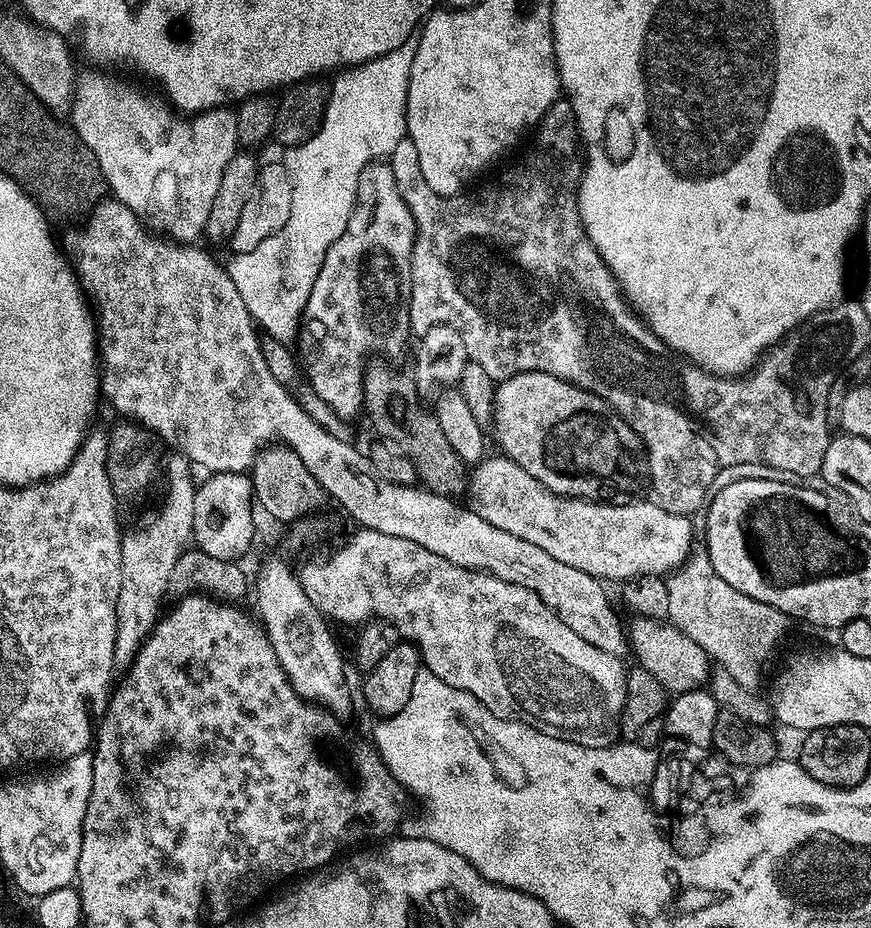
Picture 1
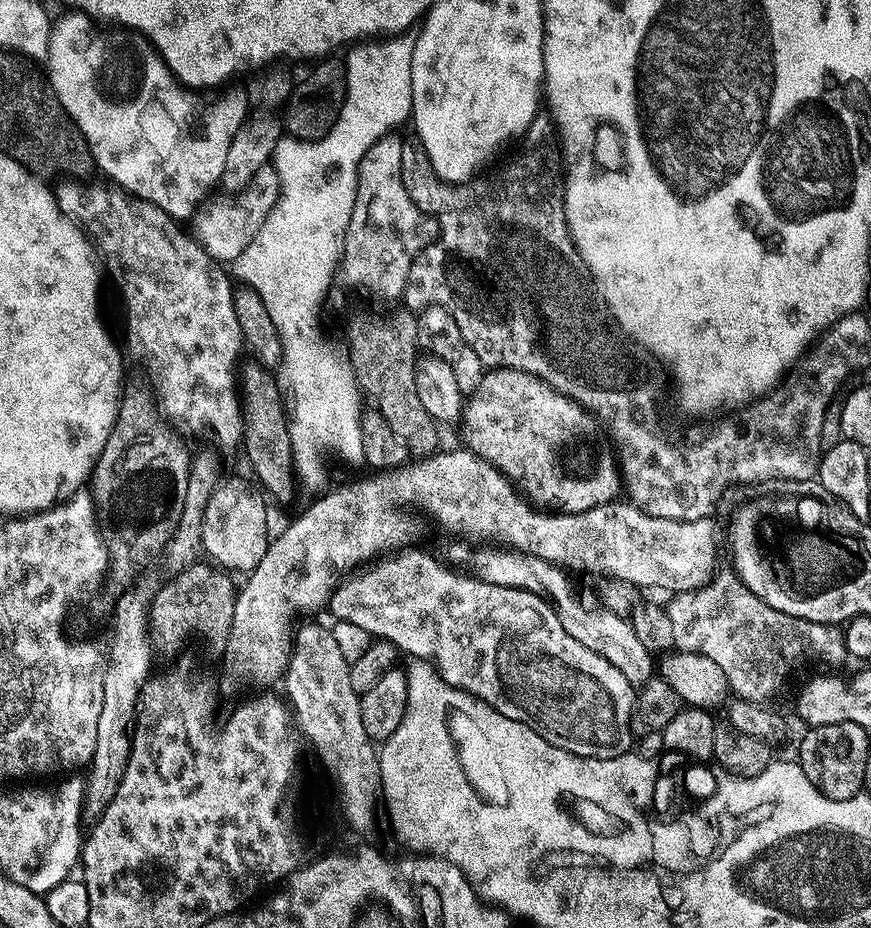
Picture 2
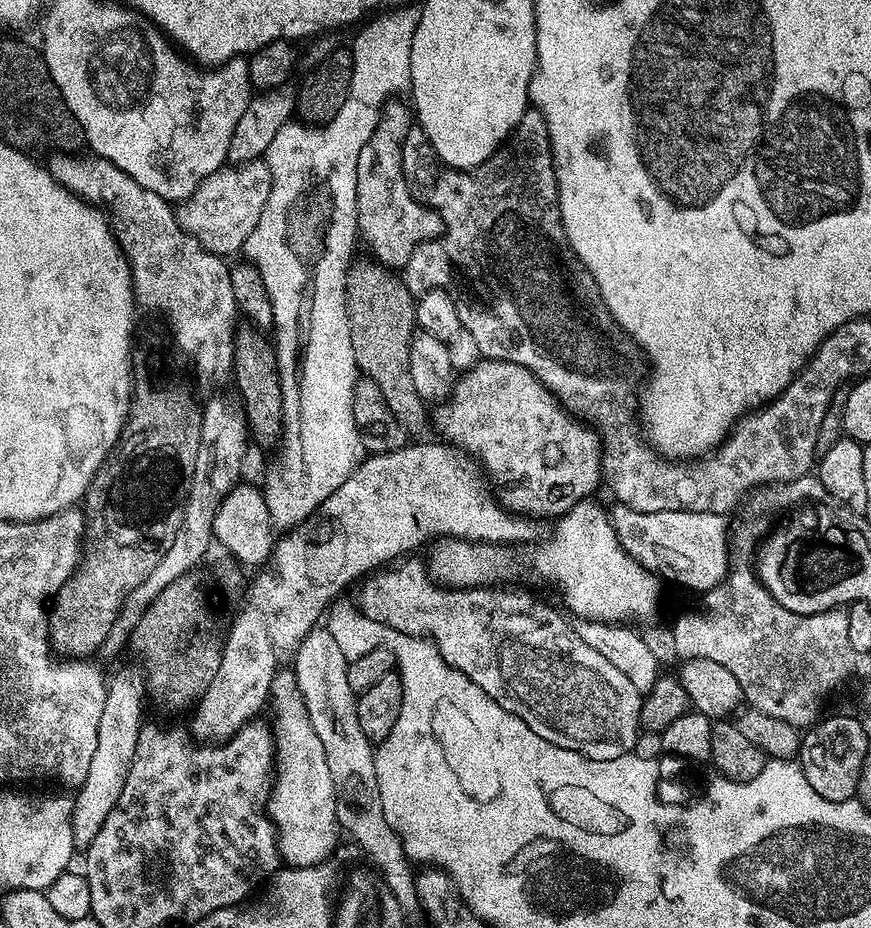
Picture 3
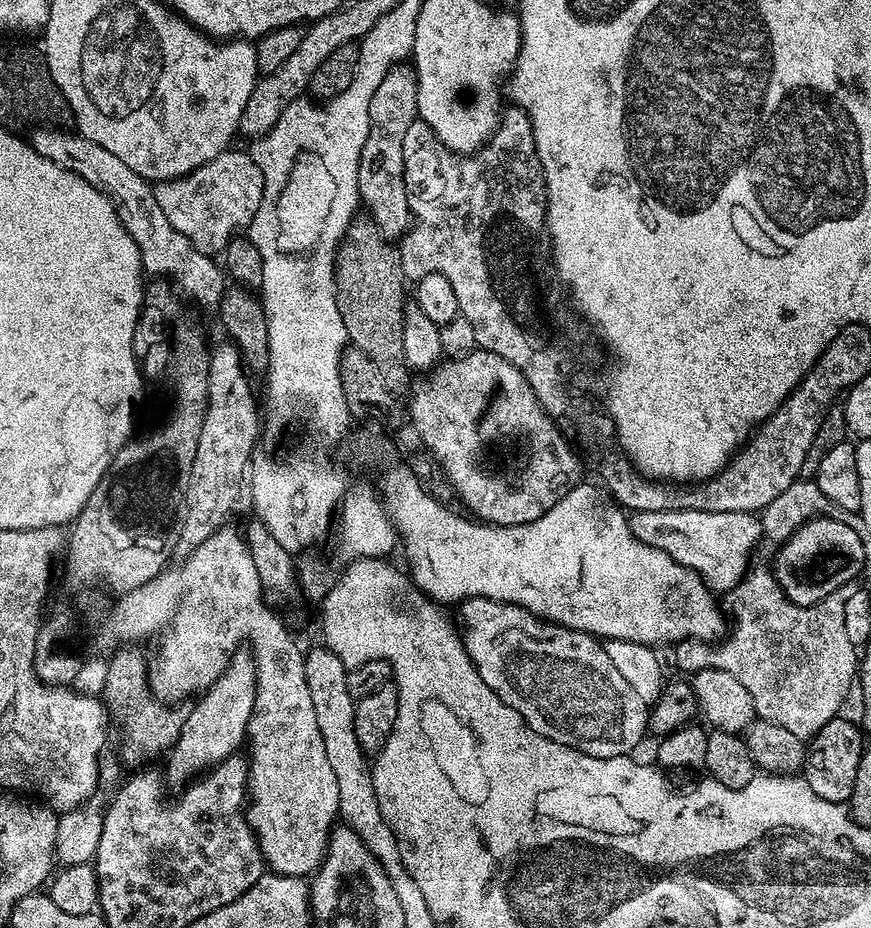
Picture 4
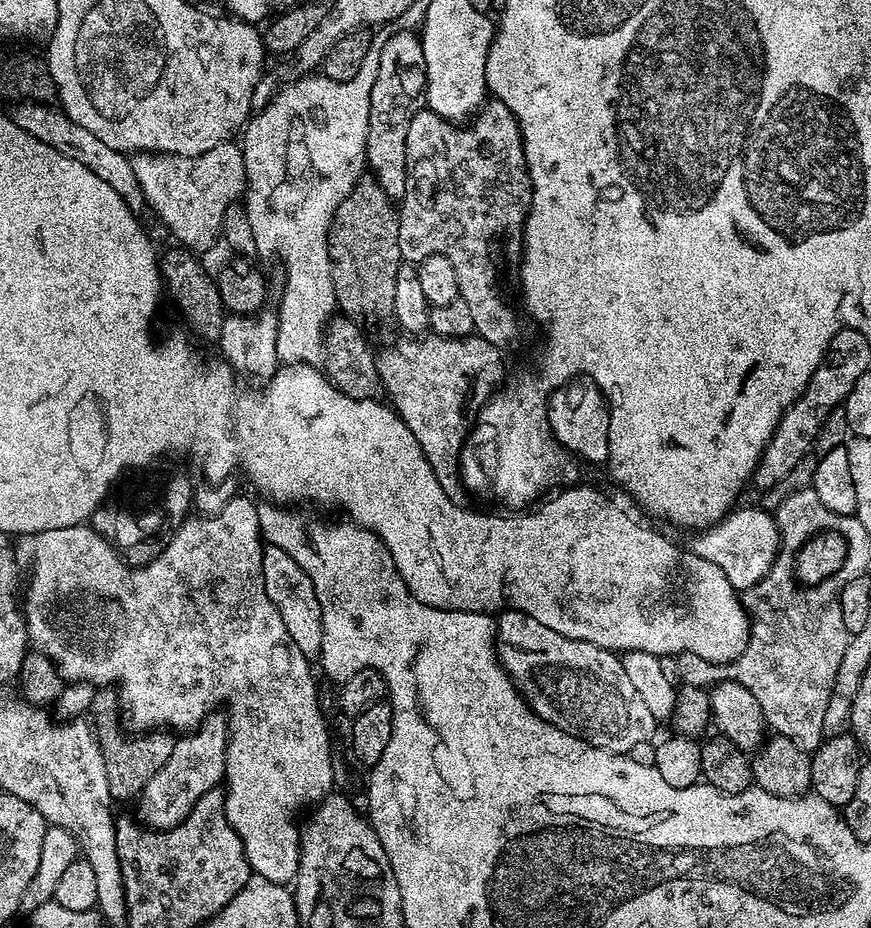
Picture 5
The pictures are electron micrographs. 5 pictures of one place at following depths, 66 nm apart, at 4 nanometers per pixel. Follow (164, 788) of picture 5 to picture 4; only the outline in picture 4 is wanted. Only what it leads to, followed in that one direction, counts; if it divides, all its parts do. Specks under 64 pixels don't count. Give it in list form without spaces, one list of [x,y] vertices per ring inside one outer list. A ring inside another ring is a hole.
[[[237,650],[232,656],[232,660],[228,664],[228,668],[222,673],[216,681],[214,681],[207,692],[203,693],[195,701],[196,705],[188,708],[188,717],[182,726],[182,734],[178,734],[178,742],[172,747],[171,752],[167,753],[168,760],[168,776],[166,772],[166,780],[169,785],[180,784],[187,785],[189,782],[197,779],[205,770],[215,768],[228,756],[237,755],[236,748],[246,740],[248,723],[250,722],[250,714],[254,708],[254,698],[256,697],[256,662],[252,659],[251,651]]]

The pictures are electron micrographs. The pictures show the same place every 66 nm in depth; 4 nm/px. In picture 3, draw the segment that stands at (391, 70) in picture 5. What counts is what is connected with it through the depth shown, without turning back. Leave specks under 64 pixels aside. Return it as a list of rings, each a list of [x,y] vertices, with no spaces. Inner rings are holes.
[[[396,98],[389,99],[380,110],[374,126],[374,134],[366,138],[362,154],[358,154],[356,171],[356,227],[361,241],[372,247],[379,263],[393,269],[403,269],[422,242],[437,240],[444,233],[440,213],[415,200],[404,177],[402,146],[406,134],[414,127],[414,112],[407,103],[399,104]]]

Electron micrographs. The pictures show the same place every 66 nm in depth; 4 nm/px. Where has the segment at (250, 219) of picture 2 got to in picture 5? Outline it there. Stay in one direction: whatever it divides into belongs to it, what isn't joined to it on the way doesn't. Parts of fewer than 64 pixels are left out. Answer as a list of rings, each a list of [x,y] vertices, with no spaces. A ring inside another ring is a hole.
[[[229,142],[214,146],[214,150],[206,150],[201,156],[170,156],[167,152],[137,152],[131,157],[134,178],[138,178],[138,186],[144,195],[144,203],[156,211],[156,216],[168,227],[173,241],[197,253],[204,251],[212,243],[221,239],[223,219],[226,210],[232,203],[245,195],[248,179],[244,165],[244,149],[239,143]]]

